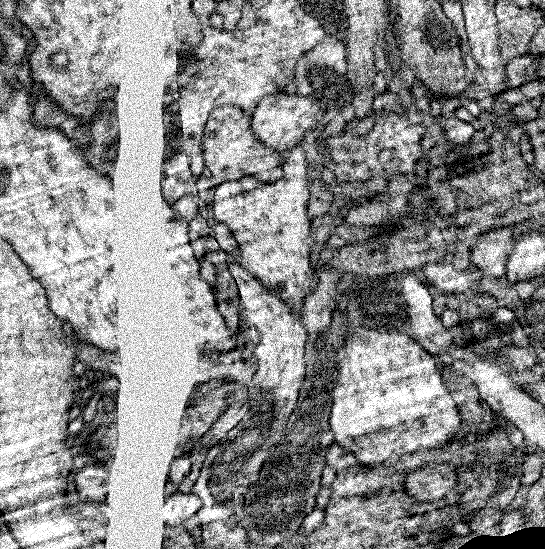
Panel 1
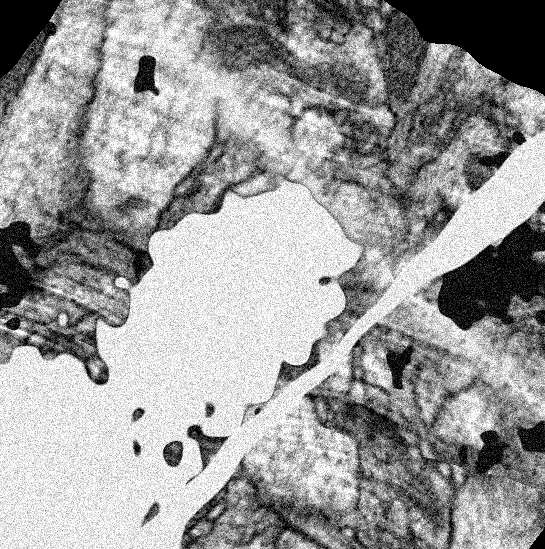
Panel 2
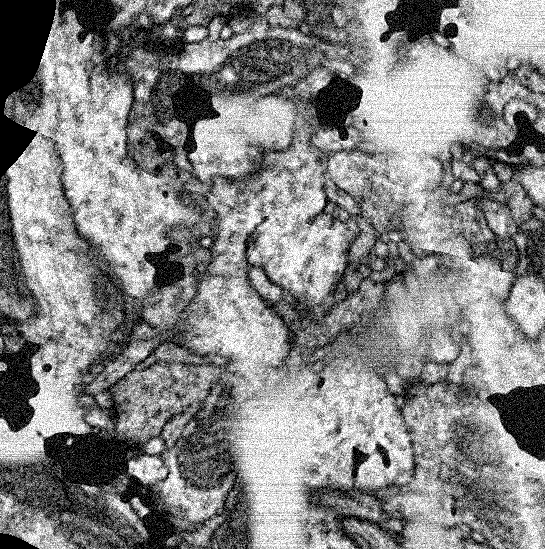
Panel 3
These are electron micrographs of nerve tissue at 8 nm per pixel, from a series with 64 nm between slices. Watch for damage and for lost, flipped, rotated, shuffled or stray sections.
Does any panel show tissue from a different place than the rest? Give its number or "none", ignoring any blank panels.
none

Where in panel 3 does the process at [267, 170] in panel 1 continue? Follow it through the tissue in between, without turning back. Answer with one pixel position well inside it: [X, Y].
[215, 149]

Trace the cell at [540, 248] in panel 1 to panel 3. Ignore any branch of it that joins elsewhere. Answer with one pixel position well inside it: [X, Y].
[532, 304]

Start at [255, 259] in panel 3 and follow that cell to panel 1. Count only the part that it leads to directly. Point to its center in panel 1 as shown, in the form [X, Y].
[269, 225]

